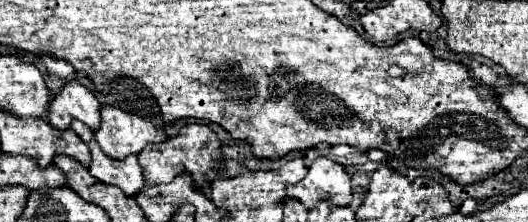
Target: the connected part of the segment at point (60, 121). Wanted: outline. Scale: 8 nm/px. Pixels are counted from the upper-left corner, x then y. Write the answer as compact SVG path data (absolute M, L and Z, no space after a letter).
M69 81L51 99L47 109L47 121L57 129L67 129L71 119L83 121L87 127L99 127L99 101L81 83Z

